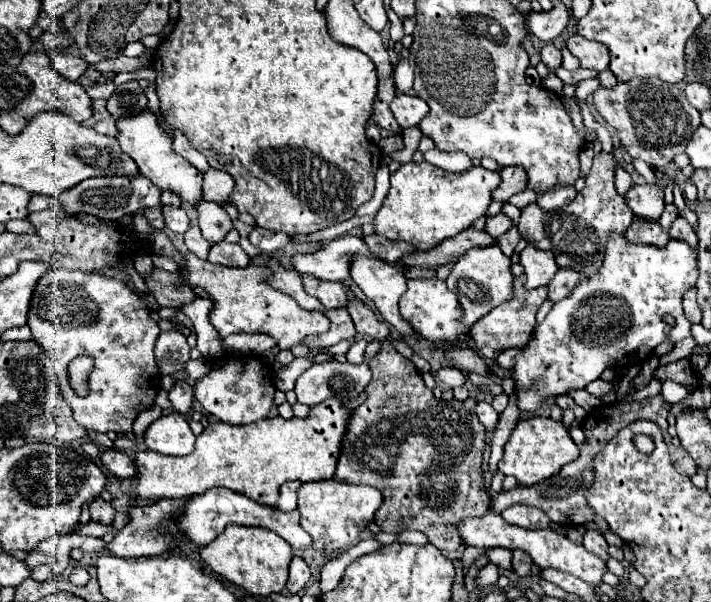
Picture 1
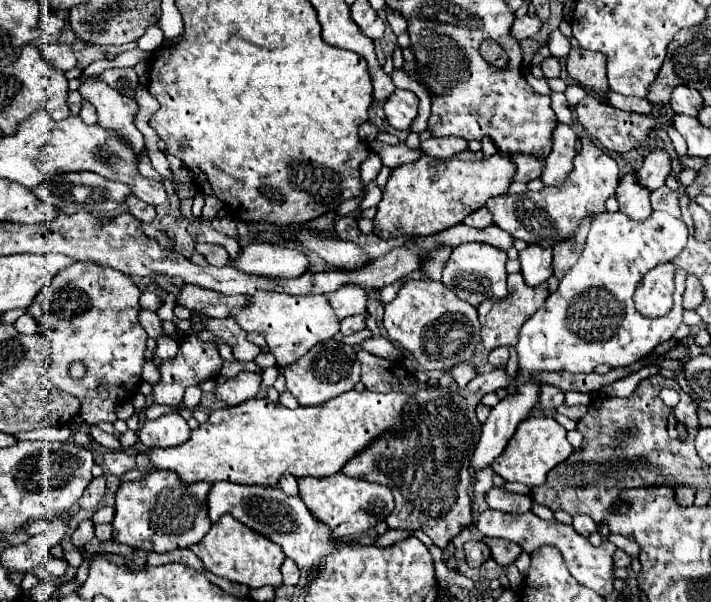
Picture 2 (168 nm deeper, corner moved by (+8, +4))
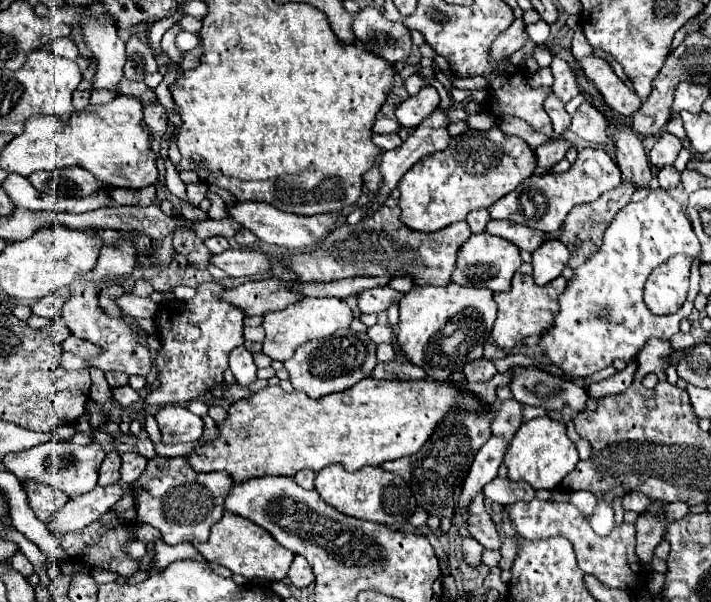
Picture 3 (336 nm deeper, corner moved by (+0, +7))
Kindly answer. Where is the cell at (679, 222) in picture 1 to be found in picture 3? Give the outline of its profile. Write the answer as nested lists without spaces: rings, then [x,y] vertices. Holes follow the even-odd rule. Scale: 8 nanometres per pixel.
[[[664,165],[658,169],[658,181],[662,189],[672,189],[680,183],[680,173],[676,171],[674,165]]]

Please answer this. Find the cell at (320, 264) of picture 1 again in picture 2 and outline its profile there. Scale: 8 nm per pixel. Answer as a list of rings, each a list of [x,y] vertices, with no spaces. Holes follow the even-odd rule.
[[[254,242],[242,248],[242,254],[234,266],[242,272],[252,272],[258,276],[296,278],[310,270],[310,258],[298,248]]]

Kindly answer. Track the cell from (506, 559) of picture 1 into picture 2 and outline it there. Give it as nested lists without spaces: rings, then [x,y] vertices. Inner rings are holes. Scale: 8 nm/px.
[[[482,540],[466,542],[464,544],[464,552],[466,552],[466,562],[472,568],[478,568],[482,562],[486,562],[490,558],[490,548]]]

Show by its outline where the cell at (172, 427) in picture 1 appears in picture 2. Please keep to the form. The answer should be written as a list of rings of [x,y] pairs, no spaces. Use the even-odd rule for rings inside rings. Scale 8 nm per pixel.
[[[166,414],[156,420],[146,420],[138,438],[146,448],[180,446],[190,438],[190,428],[180,414]]]

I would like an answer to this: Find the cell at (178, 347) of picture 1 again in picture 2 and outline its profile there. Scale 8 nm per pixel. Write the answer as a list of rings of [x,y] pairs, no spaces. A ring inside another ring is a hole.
[[[142,310],[142,312],[140,312],[140,324],[142,324],[142,328],[148,332],[150,338],[162,338],[162,336],[166,336],[164,330],[162,330],[162,320],[158,318],[156,312]]]

